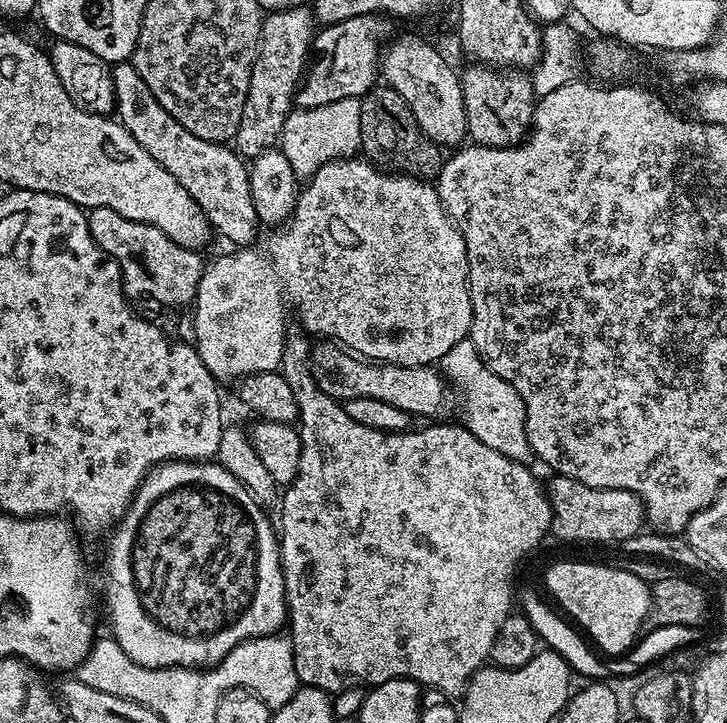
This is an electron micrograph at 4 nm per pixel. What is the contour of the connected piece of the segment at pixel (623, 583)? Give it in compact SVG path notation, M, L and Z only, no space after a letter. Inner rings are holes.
M560 560L549 566L544 584L548 587L547 595L557 600L555 603L583 629L601 653L622 656L641 635L652 590L648 582L621 566L611 568L608 564L587 564L584 560Z

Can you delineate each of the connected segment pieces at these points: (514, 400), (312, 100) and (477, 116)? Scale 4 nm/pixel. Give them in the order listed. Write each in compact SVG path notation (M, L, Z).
M471 338L458 342L458 346L453 346L442 359L438 361L439 371L445 381L460 395L460 404L464 407L464 417L462 423L465 428L478 438L478 442L486 442L490 450L498 450L498 454L506 454L519 464L531 465L534 457L530 438L526 438L526 406L510 386L494 370L490 370L485 364L484 359L478 354Z
M376 14L355 16L317 31L314 37L314 59L294 97L296 108L326 106L342 98L363 98L374 87L378 80L378 61L382 56L380 39L384 36L384 24L380 20L383 19Z
M473 63L460 72L466 126L472 144L487 148L510 148L528 135L538 97L532 91L531 79L520 70L501 70Z

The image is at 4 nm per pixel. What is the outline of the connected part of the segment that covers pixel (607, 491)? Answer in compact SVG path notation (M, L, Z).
M559 474L551 477L552 481L547 481L546 491L548 500L552 504L552 527L551 535L557 536L560 540L577 540L580 544L616 544L619 540L631 541L641 535L645 527L646 517L644 515L644 504L634 493L617 488L595 488L586 486L569 476Z

